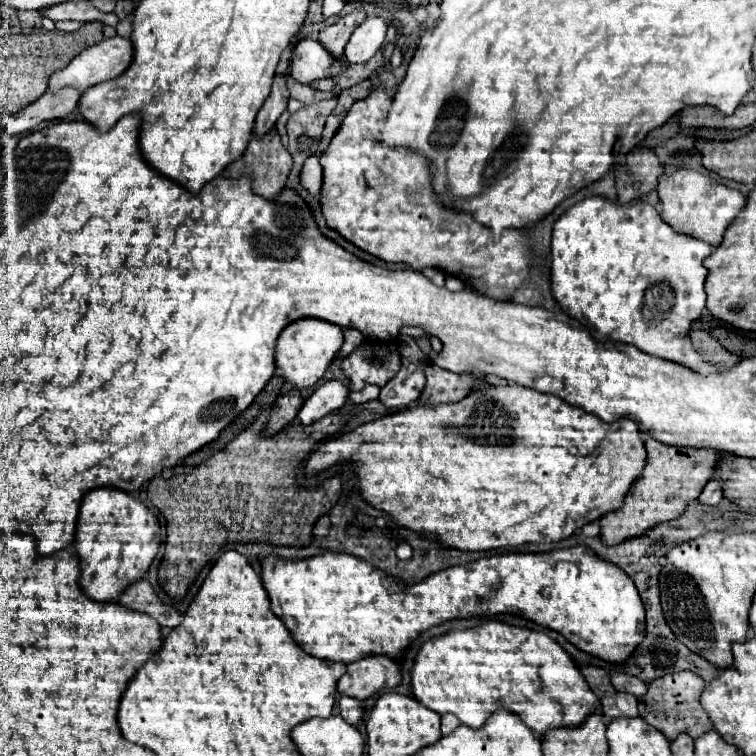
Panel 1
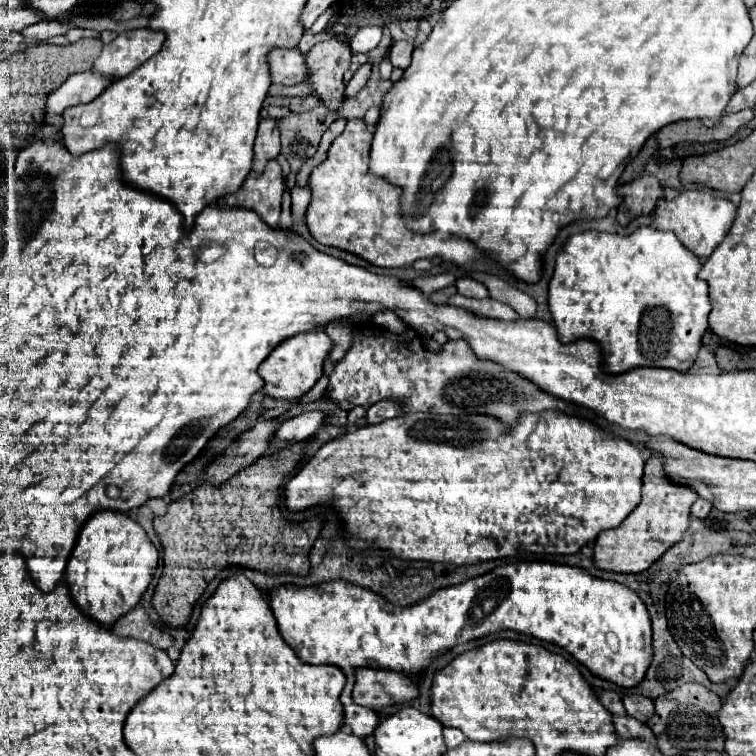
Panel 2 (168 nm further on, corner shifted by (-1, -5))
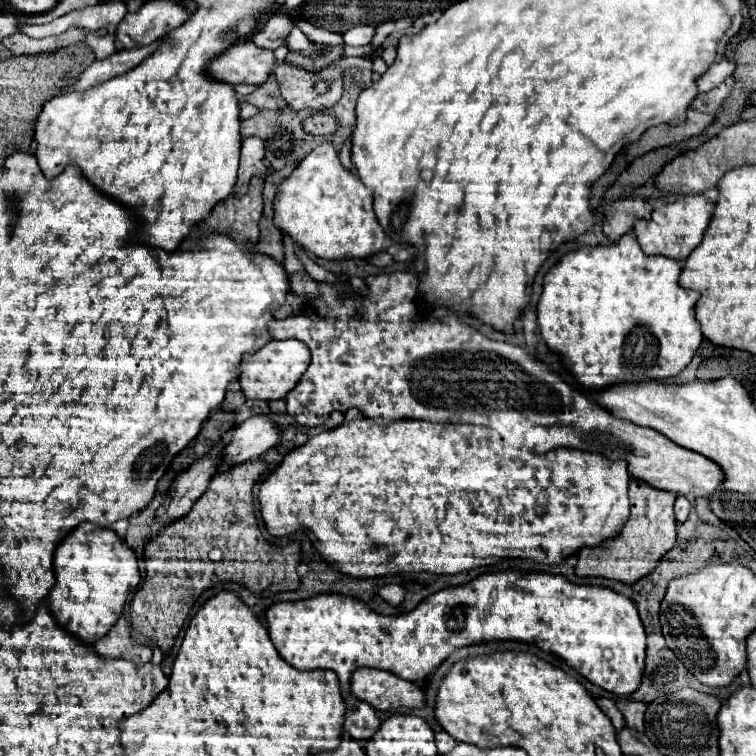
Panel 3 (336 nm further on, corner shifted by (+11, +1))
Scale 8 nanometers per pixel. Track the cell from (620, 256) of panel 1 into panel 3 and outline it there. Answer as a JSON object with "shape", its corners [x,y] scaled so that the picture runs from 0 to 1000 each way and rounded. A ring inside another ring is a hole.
{"shape":[[[836,308],[804,327],[772,327],[749,335],[720,366],[720,385],[712,398],[712,433],[725,462],[738,470],[746,491],[772,517],[799,517],[810,509],[876,504],[894,499],[918,472],[929,454],[926,427],[918,419],[923,385],[897,377],[899,348],[884,340],[854,340]]]}

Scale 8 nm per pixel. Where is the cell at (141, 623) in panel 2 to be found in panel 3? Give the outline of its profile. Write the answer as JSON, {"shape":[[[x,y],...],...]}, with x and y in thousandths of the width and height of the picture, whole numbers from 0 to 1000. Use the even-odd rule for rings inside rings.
{"shape":[[[164,816],[156,819],[148,835],[138,845],[132,845],[124,853],[124,858],[135,872],[169,872],[180,880],[190,880],[201,872],[201,856],[188,856],[175,851],[172,827],[167,824]]]}

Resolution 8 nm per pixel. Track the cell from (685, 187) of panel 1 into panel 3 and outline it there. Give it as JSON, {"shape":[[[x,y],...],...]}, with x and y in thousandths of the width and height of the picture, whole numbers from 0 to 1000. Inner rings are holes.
{"shape":[[[931,258],[897,261],[892,269],[884,269],[873,276],[862,279],[860,292],[847,290],[839,295],[841,319],[847,321],[847,327],[854,337],[878,337],[886,343],[905,345],[918,332],[918,327],[929,319],[931,306],[939,295],[942,279],[944,279],[944,269]]]}

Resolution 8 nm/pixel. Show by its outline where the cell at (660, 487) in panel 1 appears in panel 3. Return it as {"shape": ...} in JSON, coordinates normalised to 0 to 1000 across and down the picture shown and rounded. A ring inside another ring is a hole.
{"shape":[[[844,634],[833,636],[833,684],[823,705],[812,713],[799,716],[794,724],[770,726],[765,731],[762,761],[765,763],[799,763],[820,771],[841,771],[870,747],[870,742],[894,718],[894,687],[892,687],[892,652],[865,647]]]}

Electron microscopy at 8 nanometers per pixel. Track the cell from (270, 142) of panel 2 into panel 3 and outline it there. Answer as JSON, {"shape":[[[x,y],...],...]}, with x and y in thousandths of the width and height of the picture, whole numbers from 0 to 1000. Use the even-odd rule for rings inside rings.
{"shape":[[[325,181],[320,187],[317,202],[317,224],[315,224],[315,242],[310,255],[323,258],[328,253],[328,242],[333,234],[349,237],[357,224],[349,218],[349,189],[341,181]]]}

